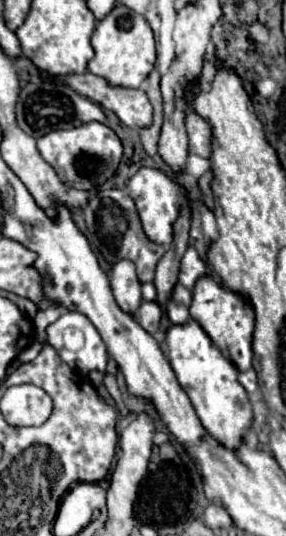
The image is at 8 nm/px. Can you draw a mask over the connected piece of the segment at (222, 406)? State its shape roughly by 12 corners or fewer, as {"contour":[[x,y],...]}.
{"contour":[[189,319],[163,343],[203,427],[237,449],[253,421],[237,367]]}

